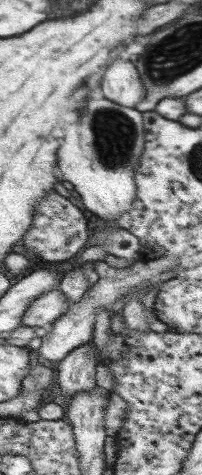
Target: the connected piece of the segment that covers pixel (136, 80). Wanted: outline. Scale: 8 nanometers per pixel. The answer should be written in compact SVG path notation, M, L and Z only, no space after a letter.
M116 60L116 64L108 68L108 76L104 76L104 92L116 103L138 108L146 98L146 86L138 66L132 60Z

